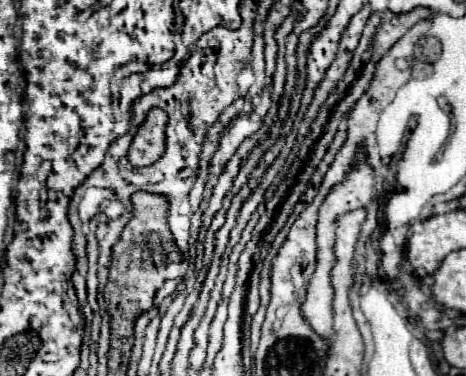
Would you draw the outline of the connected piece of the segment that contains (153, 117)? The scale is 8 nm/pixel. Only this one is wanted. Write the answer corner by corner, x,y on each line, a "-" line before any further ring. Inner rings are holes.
152,108
146,114
144,122
140,124
140,128
130,144
128,160
132,166
150,166
162,156
164,128
166,128
166,114
160,108
-
132,154
136,154
136,158
132,158

